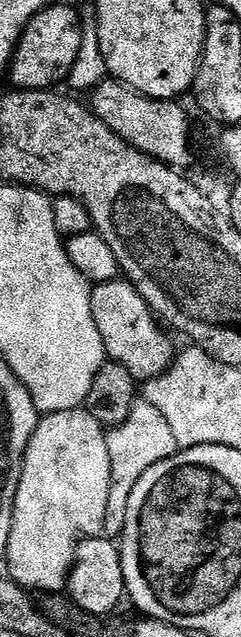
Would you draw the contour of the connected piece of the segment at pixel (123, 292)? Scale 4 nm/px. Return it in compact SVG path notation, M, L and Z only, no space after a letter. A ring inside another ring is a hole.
M117 278L95 285L90 310L94 314L94 326L98 326L98 334L102 334L105 357L113 364L126 366L136 381L153 380L172 365L174 351L171 338L163 332L165 329L152 307L127 279Z

